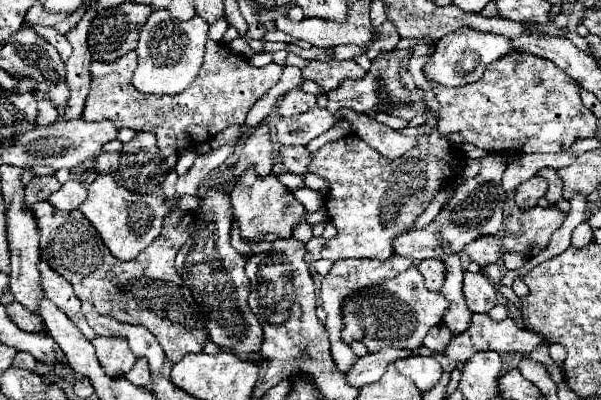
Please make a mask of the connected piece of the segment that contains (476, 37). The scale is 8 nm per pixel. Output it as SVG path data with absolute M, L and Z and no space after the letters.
M463 26L463 30L455 30L455 34L447 34L447 38L441 38L435 46L435 56L431 60L431 64L425 68L425 74L443 84L443 86L461 86L461 84L469 84L475 82L483 76L485 68L495 62L497 58L501 58L503 54L507 54L511 50L511 42L507 40L507 36L499 36L499 34L491 34L491 32L481 32L481 30L467 30L467 26Z

